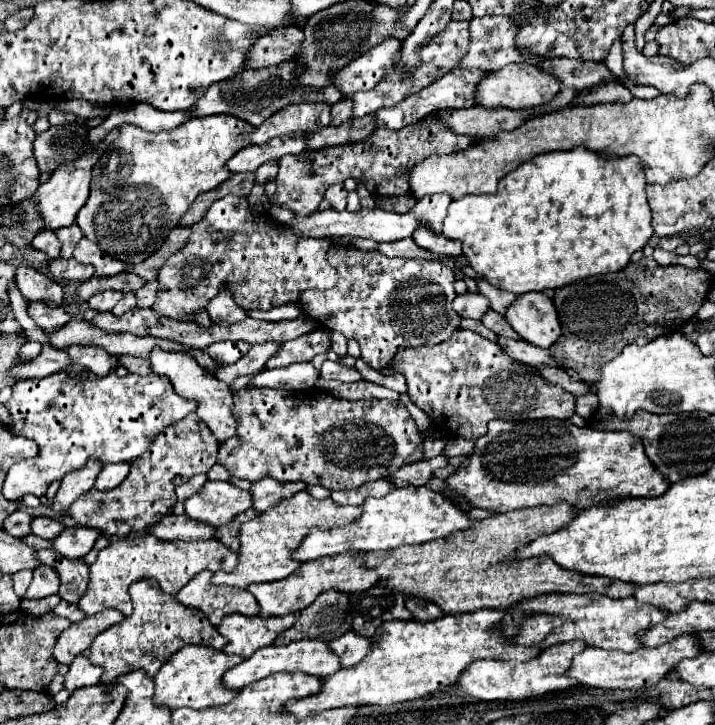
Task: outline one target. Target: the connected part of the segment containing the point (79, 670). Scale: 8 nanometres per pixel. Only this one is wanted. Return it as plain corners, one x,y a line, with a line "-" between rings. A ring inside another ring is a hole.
77,656
71,662
69,672
65,674
65,690
75,692
79,688
97,686
101,682
101,674
103,674
103,670
99,666
93,666
87,660
87,656

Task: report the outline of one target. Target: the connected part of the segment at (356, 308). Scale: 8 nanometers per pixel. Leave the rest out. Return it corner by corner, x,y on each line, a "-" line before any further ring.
333,244
329,248
329,260
339,270
339,284
333,290
309,290
301,294
303,312
317,320
327,330
341,332
345,338
355,338
361,346
361,358
375,370
381,370
401,348
415,346
433,346
441,340
447,340
455,330
459,330
459,316
451,308
455,298
453,290
453,270
443,266
441,262
429,262
421,258
389,258
377,250
363,252
353,246

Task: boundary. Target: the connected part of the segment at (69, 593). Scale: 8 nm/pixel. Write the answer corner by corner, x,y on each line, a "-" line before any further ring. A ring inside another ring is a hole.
39,550
37,560
39,564
57,570
61,578
59,596
67,602
77,602
77,596
81,596
81,592
85,592
87,588
87,580
89,580
87,564
83,564
81,560
67,560
53,550

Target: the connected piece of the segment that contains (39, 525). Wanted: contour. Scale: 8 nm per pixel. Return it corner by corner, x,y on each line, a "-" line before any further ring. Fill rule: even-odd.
33,518
31,520
31,532
39,538
51,540
55,538
65,526
57,518

